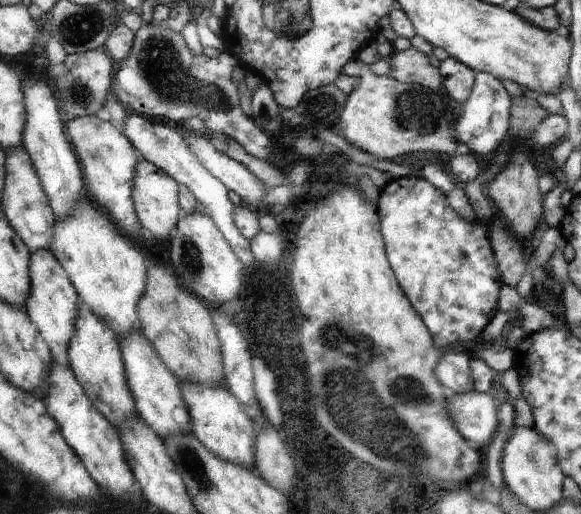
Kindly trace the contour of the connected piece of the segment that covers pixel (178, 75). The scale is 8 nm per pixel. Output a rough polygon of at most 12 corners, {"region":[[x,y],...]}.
{"region":[[145,23],[113,84],[128,113],[206,128],[268,162],[237,57]]}

